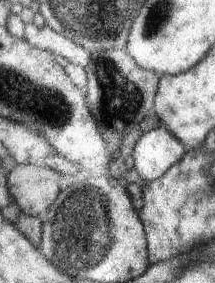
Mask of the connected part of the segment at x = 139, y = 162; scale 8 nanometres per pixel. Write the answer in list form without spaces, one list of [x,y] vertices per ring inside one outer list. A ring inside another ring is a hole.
[[[165,126],[143,133],[131,156],[138,175],[146,182],[156,182],[184,157],[182,142]]]

